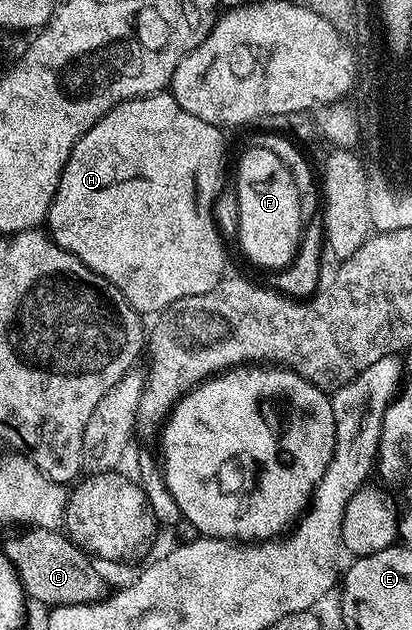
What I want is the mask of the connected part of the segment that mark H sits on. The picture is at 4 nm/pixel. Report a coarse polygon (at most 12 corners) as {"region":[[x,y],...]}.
{"region":[[171,93],[69,153],[46,231],[159,313],[225,278],[219,127]]}

